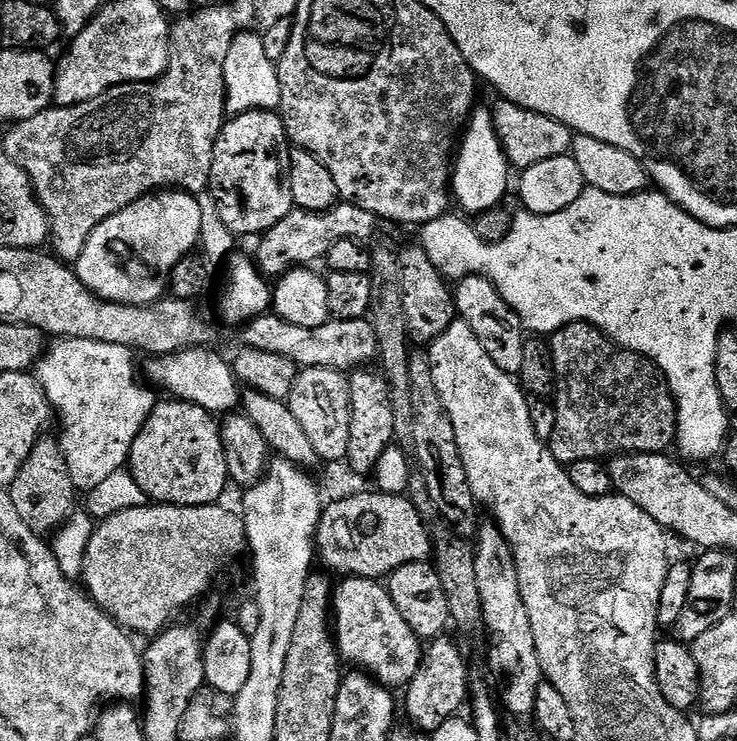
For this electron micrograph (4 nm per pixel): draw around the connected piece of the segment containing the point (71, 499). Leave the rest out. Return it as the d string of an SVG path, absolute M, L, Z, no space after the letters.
M41 438L30 450L30 458L22 466L18 478L10 486L14 510L18 510L22 522L37 534L55 533L77 507L78 490L70 478L70 470L66 466L64 451L55 439Z

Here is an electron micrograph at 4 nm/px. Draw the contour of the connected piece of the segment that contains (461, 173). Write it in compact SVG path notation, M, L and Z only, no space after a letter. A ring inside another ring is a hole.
M477 107L468 117L467 125L454 156L454 167L450 173L450 192L460 203L459 211L464 214L486 212L509 195L508 172L510 165L494 130L491 107Z

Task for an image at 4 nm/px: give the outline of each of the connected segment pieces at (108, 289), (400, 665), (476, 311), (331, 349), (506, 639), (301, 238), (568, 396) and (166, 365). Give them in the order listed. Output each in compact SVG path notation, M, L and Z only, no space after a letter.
M161 190L143 196L126 210L106 218L106 222L92 231L82 254L74 261L76 277L100 300L145 308L165 295L171 272L181 259L199 245L201 230L202 210L195 195L179 190Z
M344 578L339 583L334 592L334 639L341 661L349 660L352 666L359 666L389 690L403 689L418 674L422 663L420 637L414 634L406 618L402 618L398 606L394 606L394 598L390 598L381 581Z
M469 276L457 283L454 288L456 310L459 319L465 320L474 330L478 342L482 342L482 350L490 354L494 366L513 378L519 377L522 370L524 345L526 343L526 329L518 314L498 294L498 290L491 284L487 276Z
M267 314L249 321L243 325L243 347L254 350L264 350L266 354L280 354L282 358L290 358L301 369L329 368L335 372L345 374L353 370L363 369L371 360L378 356L376 335L371 319L338 320L329 318L322 326L307 328L294 326L286 322L281 316Z
M495 522L481 523L480 531L474 537L476 561L474 571L478 573L478 594L482 594L484 607L483 627L488 628L488 660L496 672L505 672L508 681L504 684L504 704L512 716L531 717L536 710L538 690L542 683L542 673L538 662L538 650L534 646L534 630L530 626L530 614L526 614L526 602L522 598L522 590L518 582L518 566L514 562L512 548L501 534Z
M339 202L328 212L293 210L266 233L259 237L260 245L254 253L256 267L268 278L279 278L293 266L312 266L315 260L323 261L332 246L343 240L369 242L376 236L378 217L362 210L362 206Z
M567 324L558 331L551 333L550 351L552 353L552 369L556 375L556 391L554 393L554 405L557 416L556 429L551 440L547 441L546 447L551 452L552 457L562 466L573 464L574 462L586 462L587 460L607 461L613 456L627 456L633 452L645 452L646 454L667 453L668 447L675 445L678 440L676 430L676 399L672 397L672 391L668 385L668 379L660 372L654 361L648 360L644 356L639 356L628 348L621 348L613 340L608 339L604 333L597 330L593 324Z
M211 347L206 348L188 348L184 352L175 352L169 356L158 356L147 361L149 385L157 389L165 388L169 397L184 400L187 404L202 406L202 410L213 414L232 414L241 407L242 388L238 383L235 374L232 373L232 365L227 359L223 360L218 353L212 352Z

